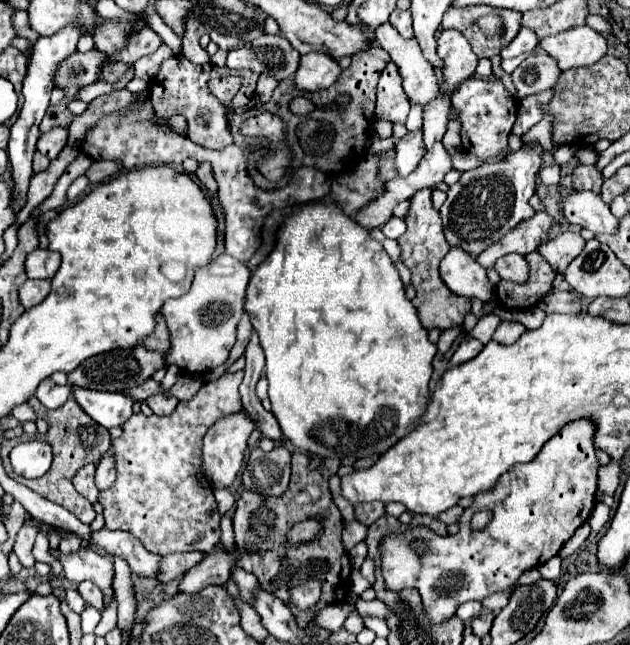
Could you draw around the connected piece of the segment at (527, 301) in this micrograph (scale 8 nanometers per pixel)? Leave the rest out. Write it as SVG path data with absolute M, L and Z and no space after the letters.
M530 252L524 258L530 268L530 278L524 284L500 280L496 286L496 300L502 308L508 310L532 308L552 288L552 266L540 256L540 252Z

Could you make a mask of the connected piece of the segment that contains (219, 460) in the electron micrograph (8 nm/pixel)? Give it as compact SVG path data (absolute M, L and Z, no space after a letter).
M240 412L236 416L228 416L222 418L220 422L216 422L208 434L204 436L204 446L202 446L202 456L204 456L204 474L208 478L208 482L214 488L230 488L242 468L244 462L244 452L246 452L246 442L250 432L254 430L254 424Z

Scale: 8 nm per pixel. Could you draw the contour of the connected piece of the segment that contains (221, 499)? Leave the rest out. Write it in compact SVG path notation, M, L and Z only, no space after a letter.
M214 490L216 502L218 502L218 512L226 514L232 506L234 506L234 496L230 494L230 490Z

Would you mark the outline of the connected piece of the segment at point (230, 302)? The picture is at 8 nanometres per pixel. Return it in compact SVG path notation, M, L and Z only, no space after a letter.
M222 254L216 256L208 266L196 270L192 288L184 296L164 302L162 316L168 324L172 342L166 364L176 364L184 374L200 376L228 360L228 354L236 342L236 324L242 316L248 280L250 270L246 264Z

